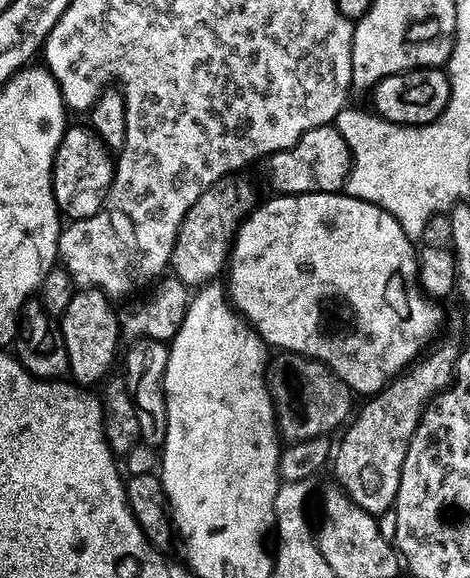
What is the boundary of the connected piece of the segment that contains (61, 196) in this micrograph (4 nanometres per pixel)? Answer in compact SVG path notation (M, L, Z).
M67 126L64 137L56 149L54 168L52 168L52 189L59 212L67 220L87 219L102 207L110 191L116 170L112 153L102 144L102 138L89 126Z

